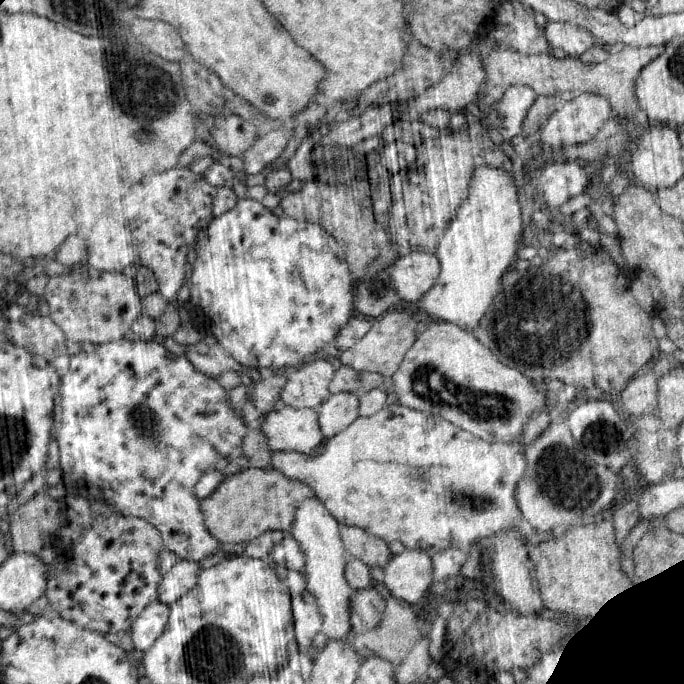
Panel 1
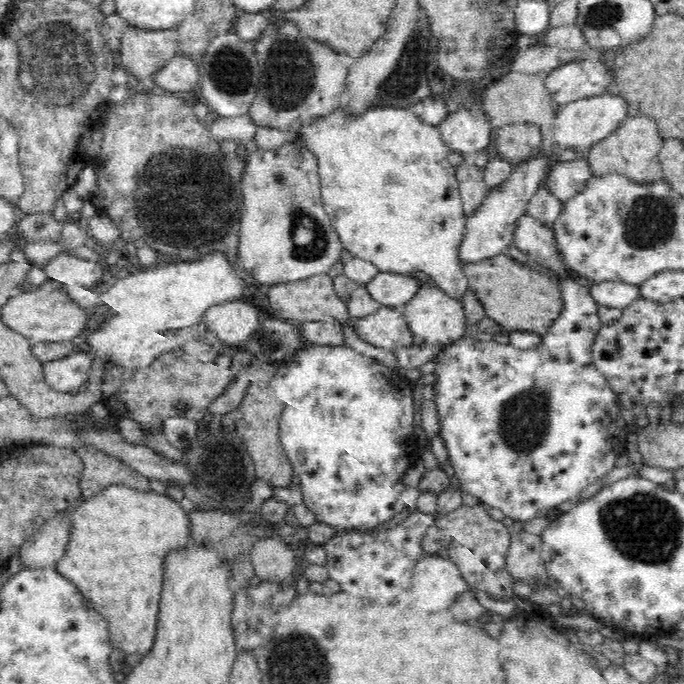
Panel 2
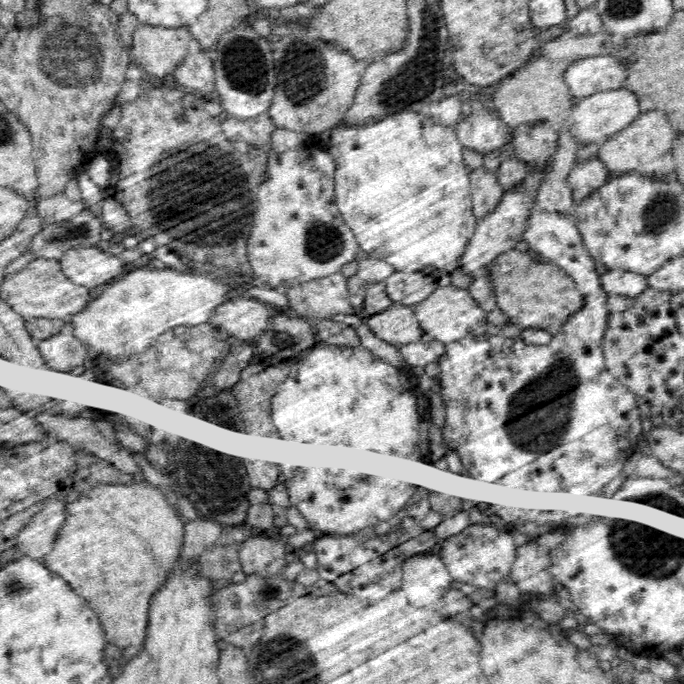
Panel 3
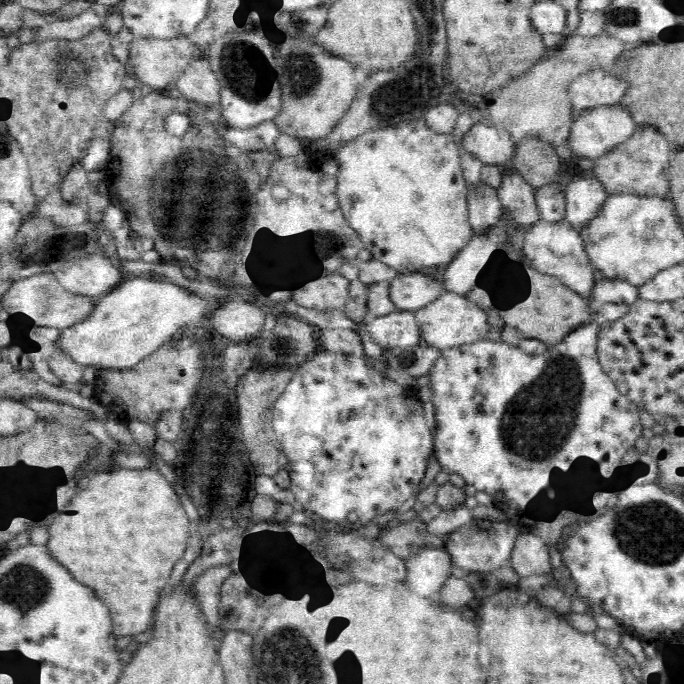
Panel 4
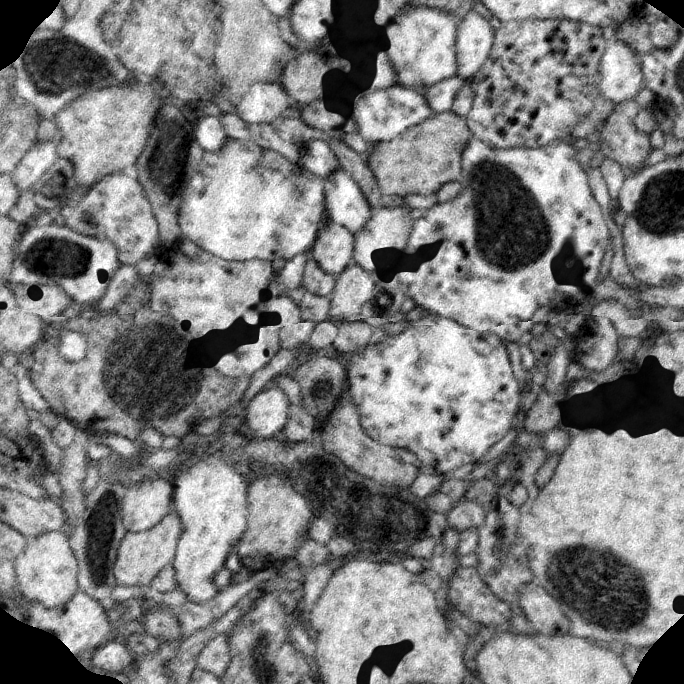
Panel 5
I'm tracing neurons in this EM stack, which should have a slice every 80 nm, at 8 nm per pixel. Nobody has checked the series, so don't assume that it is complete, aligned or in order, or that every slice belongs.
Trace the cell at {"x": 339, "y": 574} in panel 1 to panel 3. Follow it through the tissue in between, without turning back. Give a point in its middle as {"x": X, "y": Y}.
{"x": 501, "y": 230}

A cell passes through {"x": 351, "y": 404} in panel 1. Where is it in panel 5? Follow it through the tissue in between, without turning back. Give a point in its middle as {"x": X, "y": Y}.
{"x": 332, "y": 248}

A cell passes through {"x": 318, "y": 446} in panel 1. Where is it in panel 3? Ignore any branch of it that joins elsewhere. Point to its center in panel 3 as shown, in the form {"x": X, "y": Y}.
{"x": 449, "y": 314}

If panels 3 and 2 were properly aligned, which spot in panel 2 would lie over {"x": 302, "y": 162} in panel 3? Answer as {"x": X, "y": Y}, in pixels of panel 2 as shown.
{"x": 291, "y": 160}

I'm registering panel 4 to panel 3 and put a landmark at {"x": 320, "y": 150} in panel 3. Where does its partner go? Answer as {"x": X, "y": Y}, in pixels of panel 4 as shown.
{"x": 319, "y": 155}

